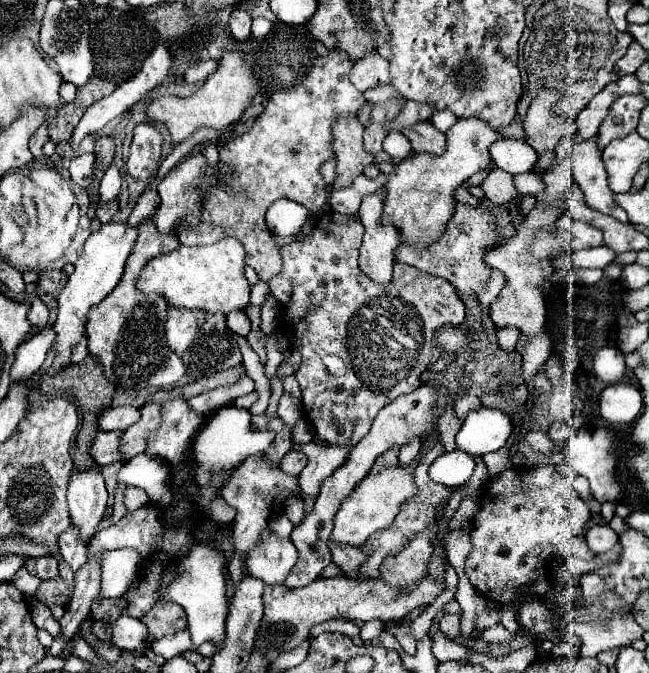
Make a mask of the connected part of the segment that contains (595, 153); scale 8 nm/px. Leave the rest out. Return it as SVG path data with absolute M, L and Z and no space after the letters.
M595 138L583 144L573 142L571 160L573 160L573 176L585 196L585 204L591 210L613 216L619 222L627 222L627 212L623 212L623 208L613 200L613 192L607 188L601 150L597 148Z

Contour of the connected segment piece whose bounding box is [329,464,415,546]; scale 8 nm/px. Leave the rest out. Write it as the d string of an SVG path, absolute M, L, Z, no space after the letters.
M397 464L395 468L387 468L387 472L379 474L367 474L355 488L355 492L343 500L341 508L335 514L333 520L333 532L329 536L331 542L337 544L349 544L349 546L363 546L365 540L387 526L391 526L393 518L397 516L401 504L409 500L415 494L413 474L407 470L407 466Z

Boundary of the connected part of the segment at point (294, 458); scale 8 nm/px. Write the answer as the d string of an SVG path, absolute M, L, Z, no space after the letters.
M289 450L289 452L283 456L281 464L279 464L279 468L281 468L285 474L289 474L289 476L299 476L305 466L307 466L307 458L305 458L305 454L299 452L299 450Z

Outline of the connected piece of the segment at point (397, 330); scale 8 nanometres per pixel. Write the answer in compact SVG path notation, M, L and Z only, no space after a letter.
M329 212L303 242L283 246L283 270L269 282L271 294L281 304L279 330L289 338L289 346L295 346L303 356L295 376L303 392L305 418L321 442L337 446L357 444L383 406L415 390L421 384L421 374L441 356L433 344L435 330L443 324L461 326L465 320L465 306L455 288L447 280L425 274L415 266L397 262L389 286L367 280L357 264L361 240L363 224L357 218Z

